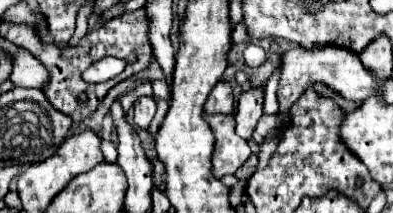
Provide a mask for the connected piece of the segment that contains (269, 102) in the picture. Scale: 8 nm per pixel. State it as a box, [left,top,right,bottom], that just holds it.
[263,66,281,114]

